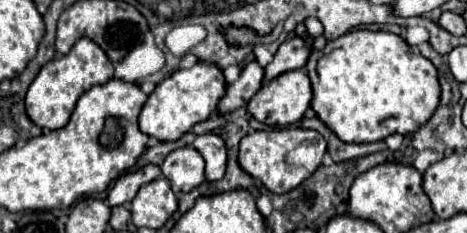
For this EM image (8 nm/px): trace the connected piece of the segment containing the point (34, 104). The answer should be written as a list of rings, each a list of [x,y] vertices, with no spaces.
[[[83,37],[73,45],[73,49],[67,55],[57,57],[41,67],[39,75],[29,85],[25,97],[27,115],[37,127],[61,129],[67,125],[77,99],[91,87],[107,83],[111,77],[113,77],[113,63],[109,61],[109,57],[101,51],[101,47],[97,47],[97,43]]]

